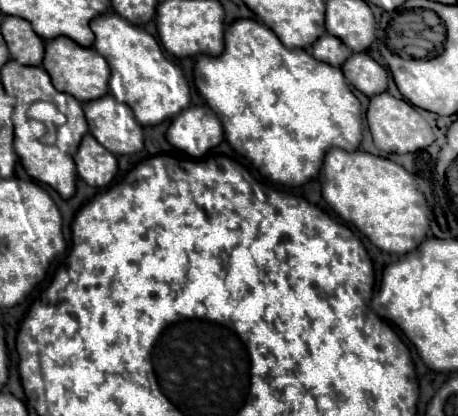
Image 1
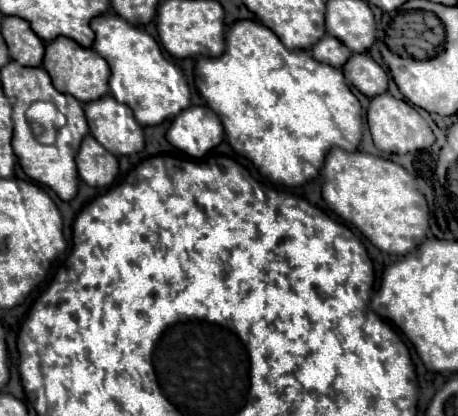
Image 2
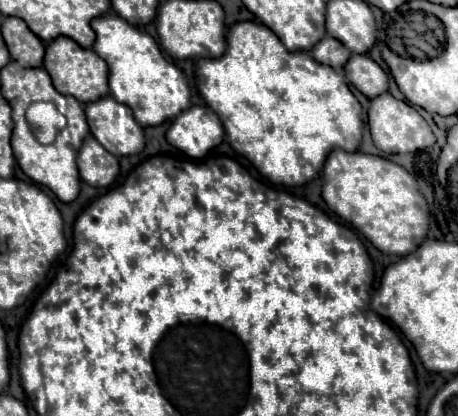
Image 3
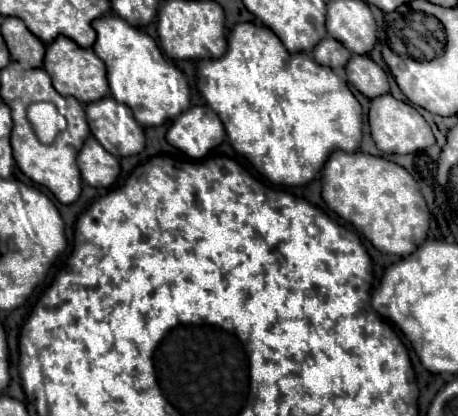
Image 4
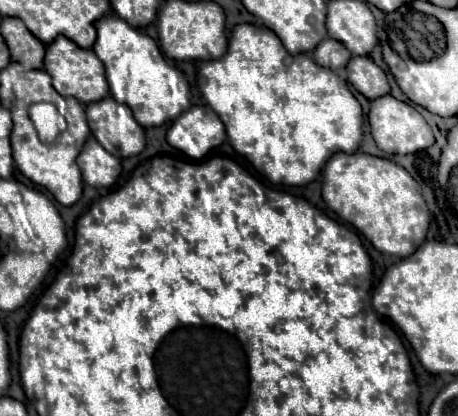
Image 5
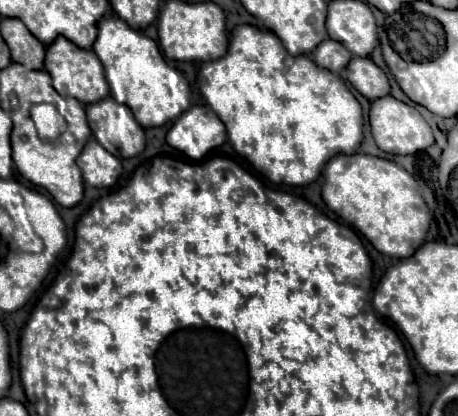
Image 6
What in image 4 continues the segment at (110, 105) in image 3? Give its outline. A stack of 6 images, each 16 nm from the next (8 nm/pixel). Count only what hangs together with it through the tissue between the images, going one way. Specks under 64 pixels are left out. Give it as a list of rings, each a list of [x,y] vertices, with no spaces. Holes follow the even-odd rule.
[[[104,96],[86,104],[86,118],[94,138],[114,156],[132,156],[144,150],[144,130],[126,104]]]

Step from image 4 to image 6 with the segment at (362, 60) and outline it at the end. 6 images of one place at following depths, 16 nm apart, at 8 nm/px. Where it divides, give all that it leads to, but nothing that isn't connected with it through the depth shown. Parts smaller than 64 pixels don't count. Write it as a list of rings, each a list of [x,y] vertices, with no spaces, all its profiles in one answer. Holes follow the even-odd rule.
[[[354,56],[344,74],[348,82],[368,100],[376,100],[390,94],[390,84],[386,74],[372,62],[372,58]]]

